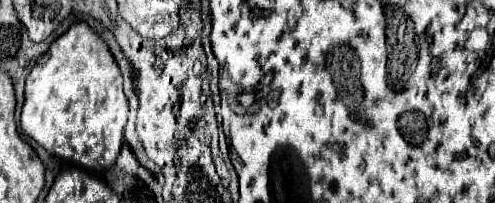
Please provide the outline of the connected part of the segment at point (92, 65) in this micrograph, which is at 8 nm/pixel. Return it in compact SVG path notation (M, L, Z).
M74 23L60 35L26 77L26 101L22 107L22 133L40 143L48 153L96 171L112 167L122 147L128 119L128 99L122 91L122 75L108 45L86 25Z

